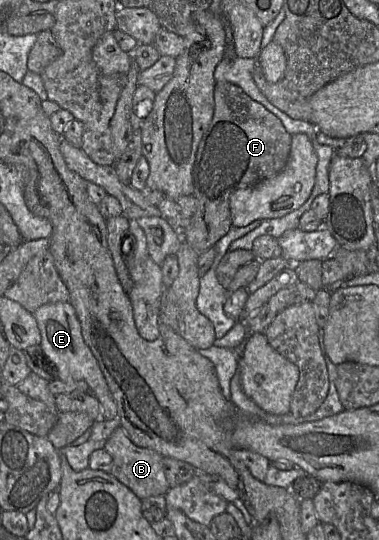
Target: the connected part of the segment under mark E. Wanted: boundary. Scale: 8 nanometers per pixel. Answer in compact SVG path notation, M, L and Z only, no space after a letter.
M69 301L47 303L37 308L32 314L40 330L42 354L50 363L56 377L64 382L84 380L101 405L100 419L118 419L116 402L98 361L83 338L80 321L71 303Z

